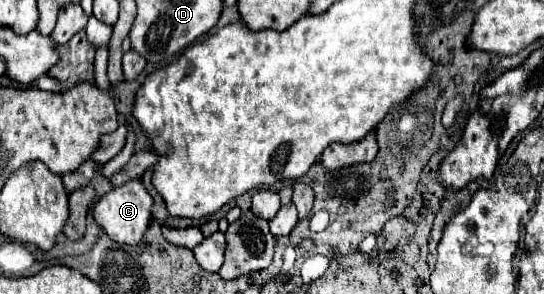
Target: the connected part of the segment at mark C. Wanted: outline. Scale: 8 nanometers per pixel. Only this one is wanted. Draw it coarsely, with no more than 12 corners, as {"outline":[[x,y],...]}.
{"outline":[[141,180],[107,192],[93,216],[111,240],[139,244],[153,198]]}

